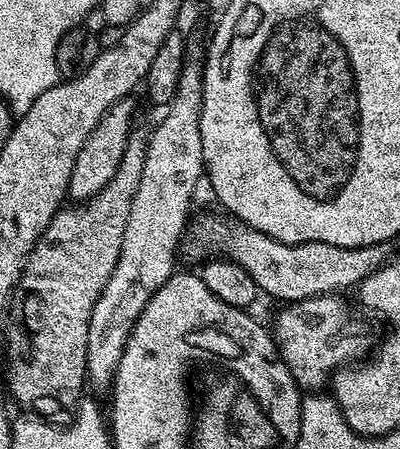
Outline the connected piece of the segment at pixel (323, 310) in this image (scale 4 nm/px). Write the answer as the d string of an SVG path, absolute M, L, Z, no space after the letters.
M331 293L301 299L299 303L283 306L283 311L274 319L272 334L277 354L299 388L325 388L322 386L331 382L335 371L341 371L355 360L365 360L375 346L376 339L370 336L369 325L360 316L350 312L349 305L342 297L341 294Z

